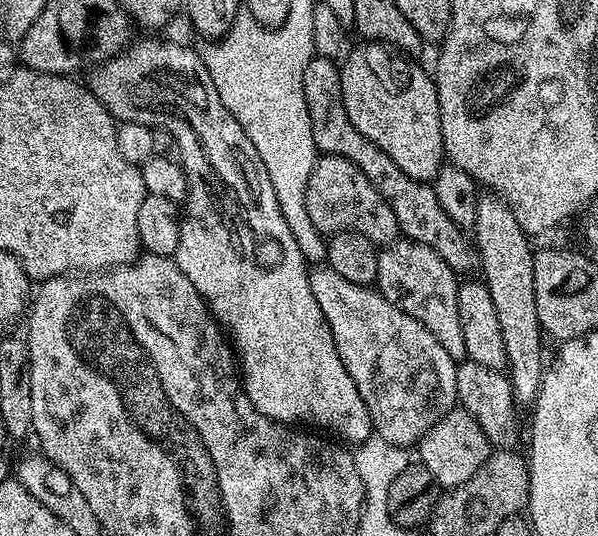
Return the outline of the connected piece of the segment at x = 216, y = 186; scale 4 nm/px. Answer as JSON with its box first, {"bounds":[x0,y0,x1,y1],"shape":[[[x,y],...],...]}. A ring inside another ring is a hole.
{"bounds":[87,40,374,446],"shape":[[[149,40],[146,44],[134,43],[117,56],[110,60],[105,60],[92,69],[93,72],[87,79],[87,87],[90,92],[103,102],[103,106],[113,116],[117,122],[139,122],[143,126],[170,132],[179,146],[180,165],[185,170],[185,183],[187,185],[187,195],[183,205],[183,219],[181,221],[181,233],[179,234],[179,246],[173,255],[173,261],[187,274],[187,279],[195,290],[205,299],[209,305],[209,311],[213,313],[213,319],[221,325],[239,357],[239,372],[243,377],[245,393],[247,398],[259,410],[259,414],[267,414],[267,418],[278,420],[280,424],[290,426],[309,426],[305,424],[314,424],[317,428],[326,428],[334,437],[356,446],[363,443],[368,436],[374,435],[373,419],[359,394],[359,386],[351,382],[351,374],[347,374],[347,366],[343,366],[343,358],[339,358],[339,350],[335,346],[335,338],[331,334],[331,326],[319,310],[319,302],[315,302],[315,294],[311,294],[311,282],[309,274],[310,265],[305,259],[305,255],[295,246],[295,238],[291,235],[291,229],[287,227],[287,222],[279,210],[279,202],[275,198],[275,190],[271,187],[271,178],[267,178],[267,166],[263,166],[263,158],[259,158],[259,150],[251,146],[251,138],[243,134],[243,126],[235,122],[235,118],[223,106],[223,98],[219,98],[219,90],[215,90],[215,82],[211,82],[211,74],[207,70],[205,61],[200,51],[192,52],[189,48],[184,48],[181,44],[172,44],[169,40]]]}

